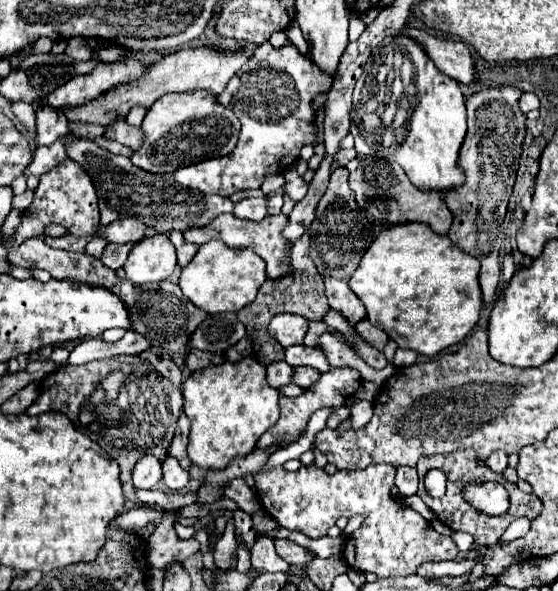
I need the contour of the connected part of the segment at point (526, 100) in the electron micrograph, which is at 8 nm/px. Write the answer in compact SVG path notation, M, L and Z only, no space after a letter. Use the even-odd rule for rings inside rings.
M524 93L522 97L520 97L520 109L524 111L524 113L528 113L528 111L532 111L532 109L538 109L540 107L540 101L538 101L538 97L534 95L534 93Z

